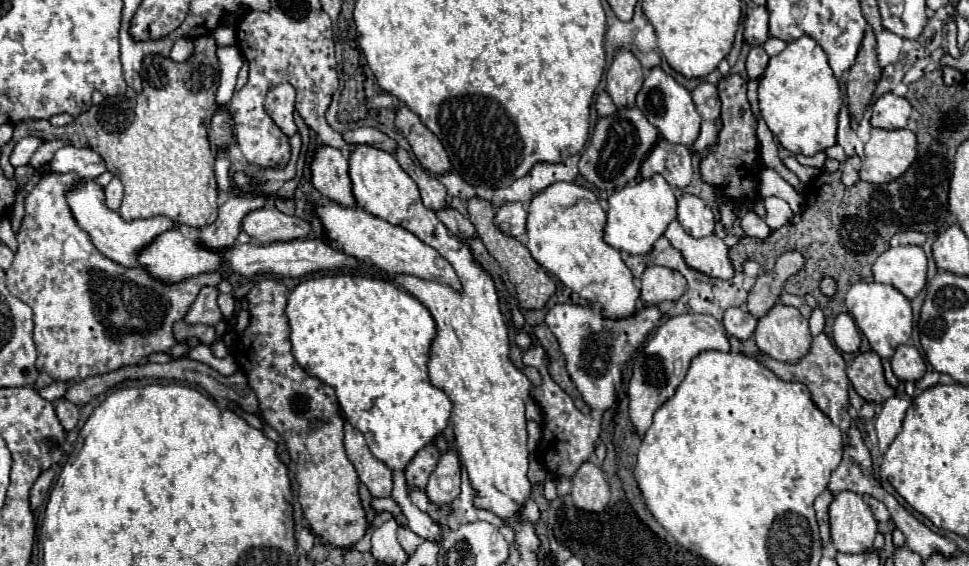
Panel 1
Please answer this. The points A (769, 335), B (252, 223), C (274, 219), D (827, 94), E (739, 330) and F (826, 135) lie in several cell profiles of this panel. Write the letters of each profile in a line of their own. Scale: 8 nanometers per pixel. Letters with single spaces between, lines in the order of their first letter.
A
B C
D F
E

